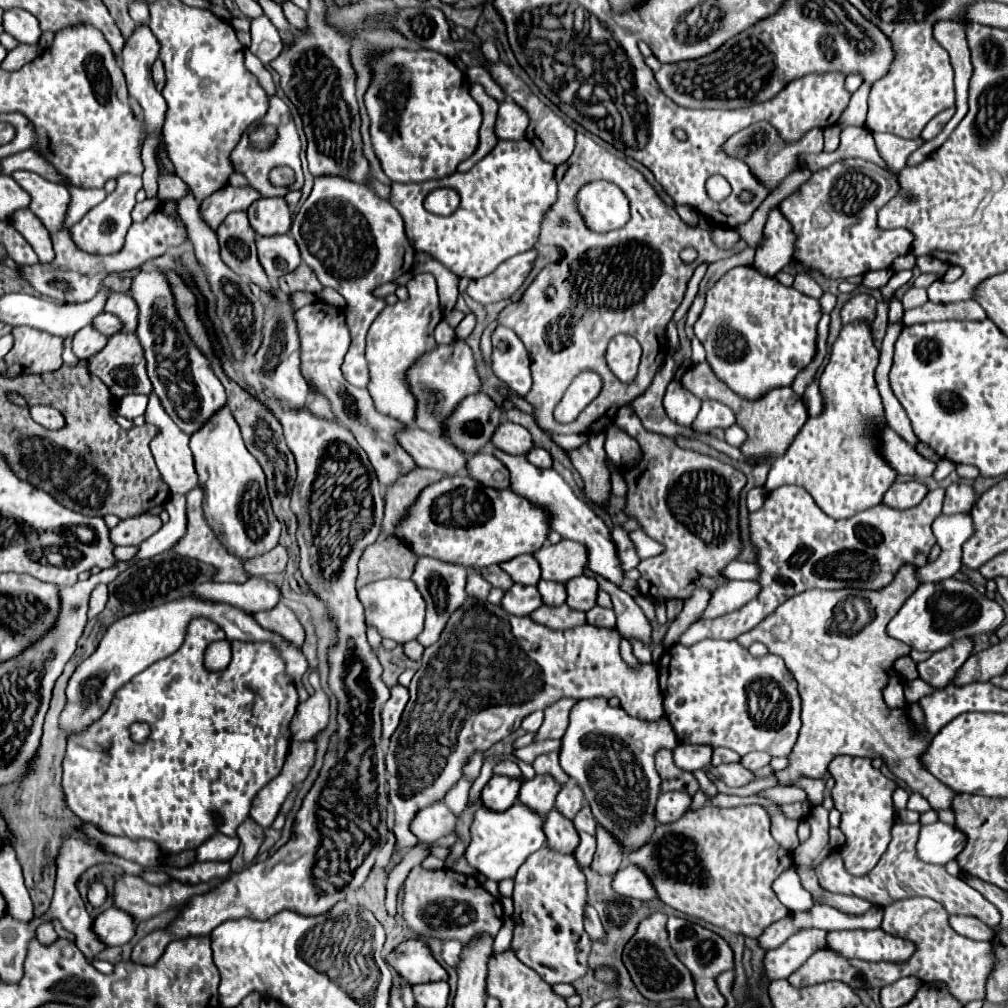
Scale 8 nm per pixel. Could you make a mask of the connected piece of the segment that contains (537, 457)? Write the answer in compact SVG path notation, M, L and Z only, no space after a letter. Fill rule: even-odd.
M533 448L529 454L527 454L527 460L539 468L551 468L553 466L553 458L547 450L543 448Z

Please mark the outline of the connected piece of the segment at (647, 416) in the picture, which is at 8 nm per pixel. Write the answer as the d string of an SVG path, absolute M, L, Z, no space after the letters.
M669 358L661 366L661 370L655 374L651 386L639 398L635 398L631 402L631 406L639 414L645 430L663 434L663 436L671 436L671 438L675 434L683 434L683 430L685 430L685 426L671 422L671 418L667 418L665 408L663 408L663 394L665 394L667 384L673 378L675 378L675 362L673 362L673 358Z

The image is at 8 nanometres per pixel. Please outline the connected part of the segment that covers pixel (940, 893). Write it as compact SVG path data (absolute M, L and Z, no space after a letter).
M815 806L809 812L807 822L811 826L811 836L809 836L807 842L799 844L793 850L793 862L809 866L817 874L817 880L825 890L835 892L835 894L857 896L857 898L863 898L863 900L867 900L867 902L871 902L879 908L885 908L885 906L889 906L897 900L903 900L903 898L927 896L927 898L937 900L949 914L975 916L991 928L999 924L999 910L991 902L987 902L979 892L975 892L963 878L951 876L939 864L927 864L927 862L917 858L915 844L917 844L917 834L919 834L919 828L921 828L919 822L915 822L915 824L903 824L903 822L895 824L889 848L885 850L885 854L881 856L877 866L865 876L851 876L843 868L843 860L841 860L839 852L829 846L829 812L823 806Z

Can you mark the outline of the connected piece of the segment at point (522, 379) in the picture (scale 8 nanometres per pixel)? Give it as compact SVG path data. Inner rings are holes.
M497 326L493 332L491 368L519 396L531 390L529 354L519 336L507 326Z

